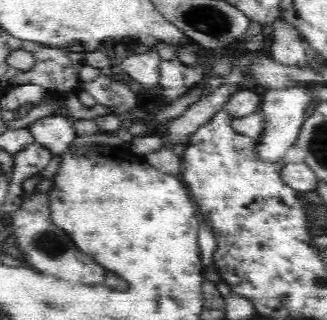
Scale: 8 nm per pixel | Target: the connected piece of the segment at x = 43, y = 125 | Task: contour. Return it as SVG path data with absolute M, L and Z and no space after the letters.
M66 110L38 119L29 127L35 141L49 151L50 157L56 157L67 148L66 143L75 137L72 122L73 114Z

